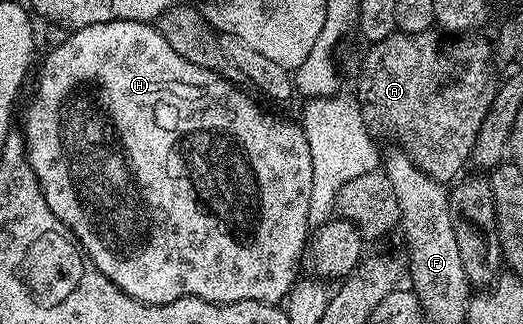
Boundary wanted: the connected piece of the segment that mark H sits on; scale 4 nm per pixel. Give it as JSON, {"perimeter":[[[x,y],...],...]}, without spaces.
{"perimeter":[[[112,20],[104,24],[79,26],[71,29],[53,49],[54,51],[47,56],[46,63],[42,66],[42,75],[39,76],[38,83],[34,86],[34,95],[31,96],[30,103],[26,106],[26,130],[24,129],[26,158],[30,161],[30,167],[36,176],[36,180],[40,184],[42,195],[48,204],[48,208],[56,215],[59,223],[69,231],[74,241],[78,243],[86,257],[93,262],[97,270],[104,272],[104,276],[108,276],[108,280],[112,280],[112,284],[116,284],[128,296],[132,296],[144,304],[152,304],[153,306],[163,306],[172,300],[180,300],[181,298],[199,298],[200,300],[208,300],[209,302],[256,300],[257,302],[281,303],[296,285],[296,279],[299,277],[299,275],[297,276],[298,261],[300,263],[303,261],[304,251],[308,246],[308,235],[312,230],[310,220],[310,212],[312,209],[310,204],[312,200],[312,151],[308,148],[306,133],[302,130],[301,125],[299,125],[297,121],[285,122],[282,118],[273,118],[272,115],[265,114],[265,112],[241,90],[241,85],[223,78],[222,75],[216,73],[215,70],[200,68],[196,64],[191,64],[189,60],[184,60],[184,56],[176,56],[176,52],[172,52],[172,48],[168,48],[168,40],[164,40],[164,36],[160,36],[160,32],[149,22]]]}

